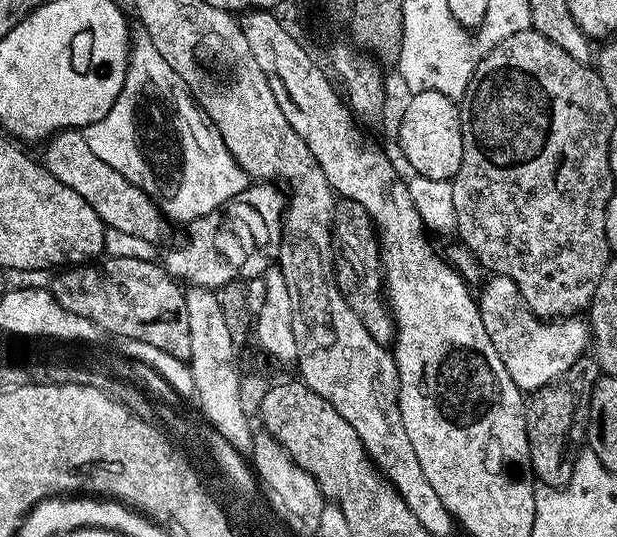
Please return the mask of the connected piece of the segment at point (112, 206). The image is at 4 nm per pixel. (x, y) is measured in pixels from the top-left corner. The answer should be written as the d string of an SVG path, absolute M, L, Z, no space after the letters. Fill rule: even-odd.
M77 128L58 130L44 143L45 151L39 154L41 165L55 176L55 180L63 180L67 188L79 192L91 208L110 230L130 233L131 236L142 237L154 244L161 241L169 234L170 219L161 213L161 207L153 201L153 197L145 190L140 190L134 182L127 181L107 160L99 160L95 152L91 152L91 144L87 144L84 133Z

